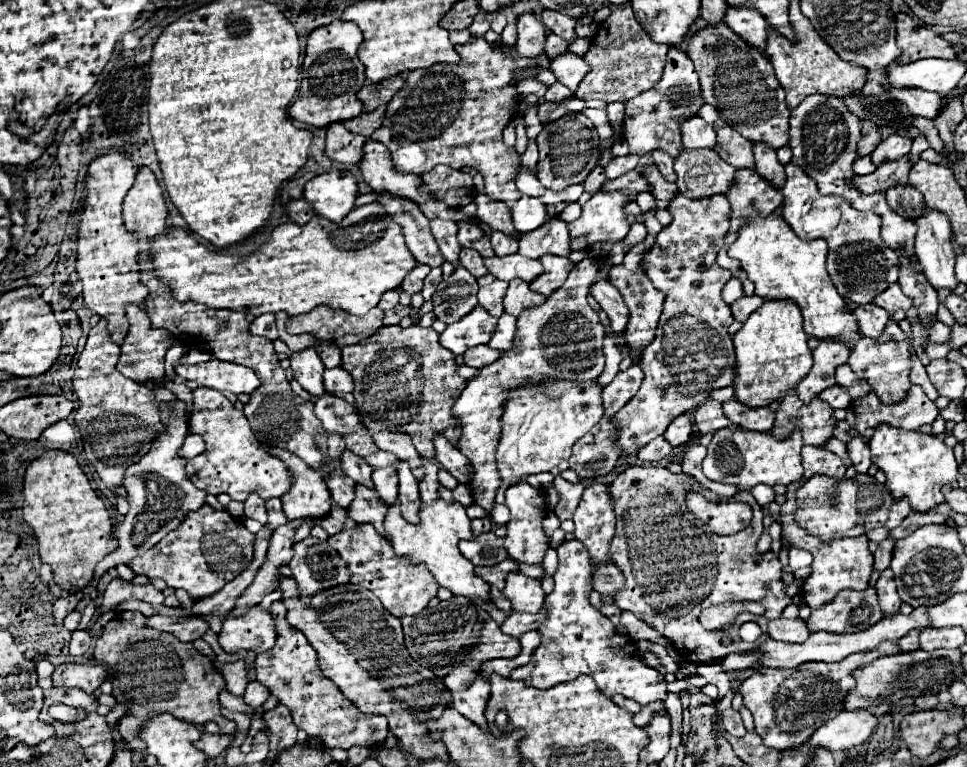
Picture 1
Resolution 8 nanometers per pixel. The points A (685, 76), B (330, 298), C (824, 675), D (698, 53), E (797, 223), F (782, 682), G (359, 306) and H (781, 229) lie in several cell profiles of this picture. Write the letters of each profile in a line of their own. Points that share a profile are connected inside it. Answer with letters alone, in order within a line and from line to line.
A
B G
C F
D
E
H

